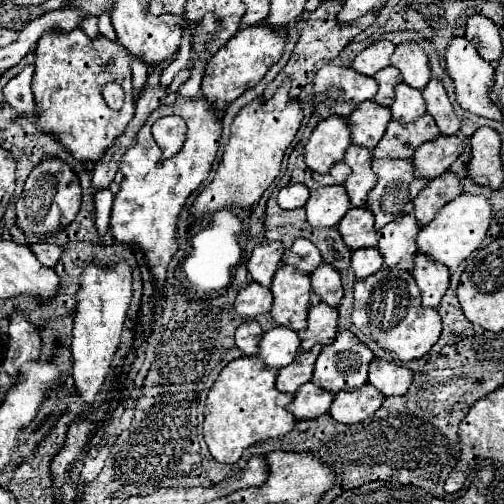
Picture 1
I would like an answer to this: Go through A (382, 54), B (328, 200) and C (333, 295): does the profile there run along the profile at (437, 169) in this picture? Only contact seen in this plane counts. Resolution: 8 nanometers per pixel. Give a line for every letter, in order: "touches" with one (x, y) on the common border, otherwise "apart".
A: apart
B: apart
C: apart

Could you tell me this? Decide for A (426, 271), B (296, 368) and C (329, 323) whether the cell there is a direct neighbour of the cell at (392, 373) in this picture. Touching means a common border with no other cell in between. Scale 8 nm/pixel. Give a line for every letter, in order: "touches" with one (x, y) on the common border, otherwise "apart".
A: apart
B: apart
C: apart

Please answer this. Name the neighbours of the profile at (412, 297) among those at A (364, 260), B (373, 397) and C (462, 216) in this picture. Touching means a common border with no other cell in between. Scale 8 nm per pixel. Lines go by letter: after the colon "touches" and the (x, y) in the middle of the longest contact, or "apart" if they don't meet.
A: touches (371, 273)
B: apart
C: apart

